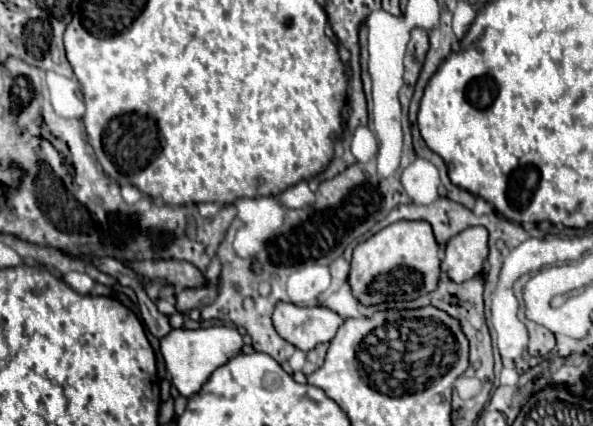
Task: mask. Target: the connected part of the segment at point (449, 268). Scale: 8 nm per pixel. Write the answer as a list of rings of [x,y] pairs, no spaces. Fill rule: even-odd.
[[[472,226],[462,230],[446,244],[446,256],[440,264],[442,272],[454,282],[472,280],[482,272],[482,264],[488,256],[488,232],[484,226]]]

